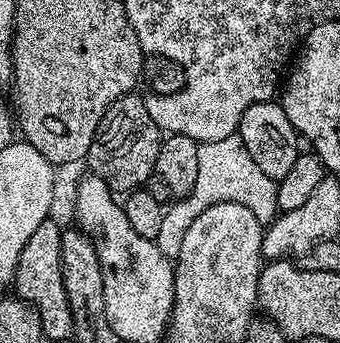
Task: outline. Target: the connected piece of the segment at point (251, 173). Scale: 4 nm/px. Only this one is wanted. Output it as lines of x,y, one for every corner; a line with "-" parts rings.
229,134
203,141
198,150
198,182
194,182
194,190
191,194
177,199
173,203
176,205
165,211
156,244
164,244
162,254
175,258
190,222
194,222
194,218
198,218
202,210
218,202
238,202
246,206
246,210
250,210
250,214
254,214
254,218
258,218
261,224
267,226
278,215
276,185
277,181
271,180
269,176
262,174
262,170
258,170
258,162
250,158
239,135

